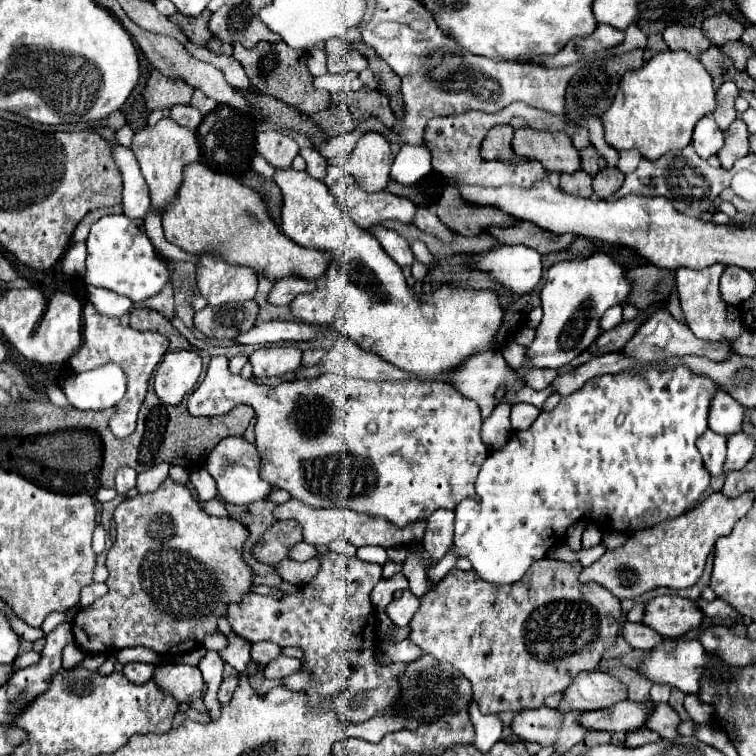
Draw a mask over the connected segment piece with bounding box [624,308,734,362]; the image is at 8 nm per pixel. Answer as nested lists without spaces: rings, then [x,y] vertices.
[[[658,308],[648,318],[644,318],[644,322],[638,326],[634,336],[624,346],[624,352],[628,354],[628,358],[646,360],[646,362],[670,358],[670,356],[704,356],[704,358],[712,358],[712,360],[720,362],[722,358],[734,356],[730,350],[730,344],[724,342],[724,344],[716,346],[714,342],[700,342],[682,322],[678,322],[672,314],[668,314],[668,310],[662,310],[662,308]]]

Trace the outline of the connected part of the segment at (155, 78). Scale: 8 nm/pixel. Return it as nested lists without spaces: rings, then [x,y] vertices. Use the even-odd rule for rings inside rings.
[[[152,70],[144,88],[144,102],[148,112],[164,110],[176,104],[188,104],[192,98],[192,92],[194,90],[188,90],[184,82],[172,82],[164,78],[158,70]]]

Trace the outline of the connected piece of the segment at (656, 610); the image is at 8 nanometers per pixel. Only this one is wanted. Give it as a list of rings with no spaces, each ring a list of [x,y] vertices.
[[[656,596],[646,602],[642,624],[664,638],[680,638],[702,624],[704,614],[692,600],[680,596]]]

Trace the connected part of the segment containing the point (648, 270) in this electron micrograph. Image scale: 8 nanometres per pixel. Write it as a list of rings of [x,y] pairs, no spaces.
[[[652,264],[628,270],[626,280],[632,284],[632,288],[624,304],[632,304],[638,310],[646,310],[650,304],[664,302],[670,290],[676,286],[674,272],[656,268]]]

